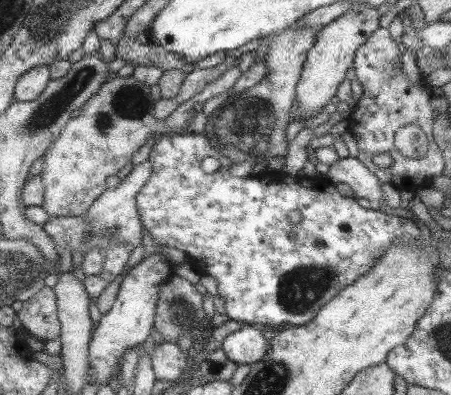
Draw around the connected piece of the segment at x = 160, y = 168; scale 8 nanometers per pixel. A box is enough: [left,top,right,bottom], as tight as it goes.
[136,131,422,327]

